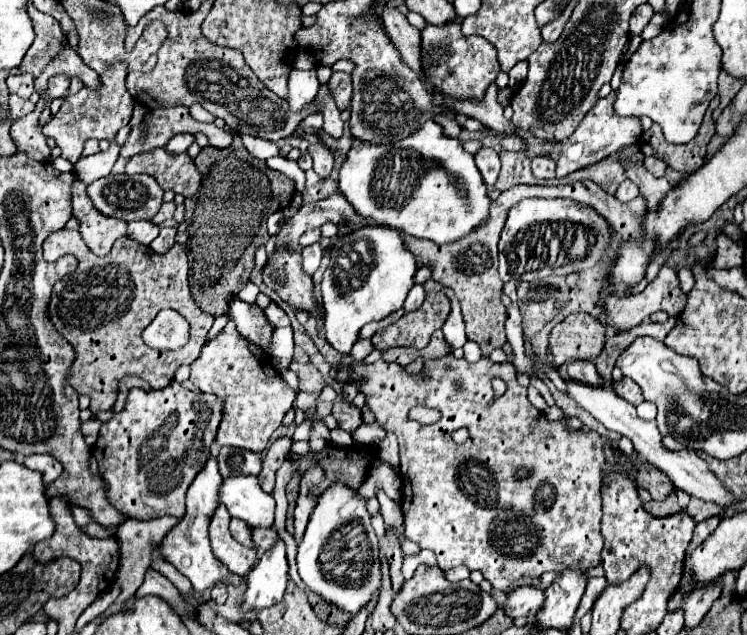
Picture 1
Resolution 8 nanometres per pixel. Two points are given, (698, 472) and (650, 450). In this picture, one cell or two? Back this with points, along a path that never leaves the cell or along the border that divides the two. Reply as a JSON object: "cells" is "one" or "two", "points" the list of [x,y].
{"cells":"one","points":[[670,461]]}

